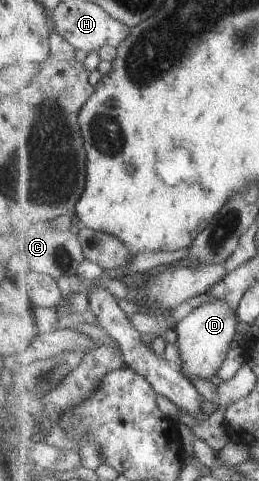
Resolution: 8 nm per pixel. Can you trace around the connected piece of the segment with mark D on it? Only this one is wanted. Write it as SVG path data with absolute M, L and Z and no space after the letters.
M214 298L216 298L215 301L193 310L174 329L179 334L177 345L184 363L183 369L189 377L201 377L206 380L217 377L220 367L228 357L228 351L234 347L234 339L237 339L236 329L241 321L238 307L234 307L226 299Z

